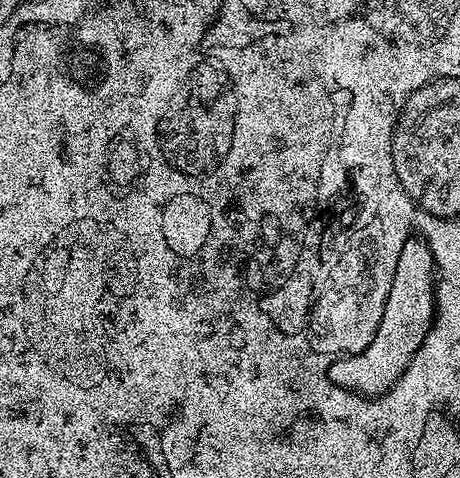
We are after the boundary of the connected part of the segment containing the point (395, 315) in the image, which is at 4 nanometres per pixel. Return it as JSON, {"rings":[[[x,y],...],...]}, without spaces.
{"rings":[[[412,235],[401,247],[401,256],[397,259],[397,271],[393,275],[394,284],[389,290],[389,297],[384,303],[384,314],[381,316],[383,327],[375,341],[370,345],[371,353],[403,353],[401,363],[410,361],[413,355],[425,343],[431,324],[435,322],[435,260],[429,251],[427,242]]]}

